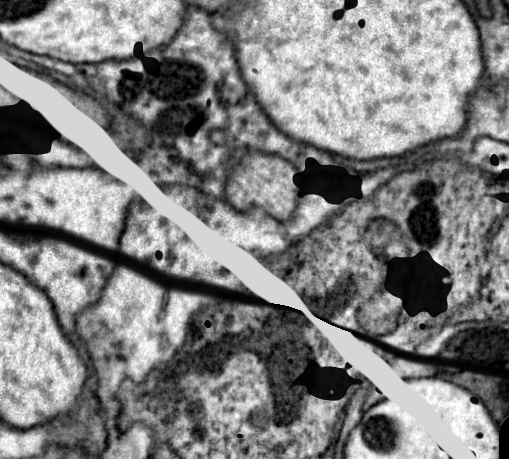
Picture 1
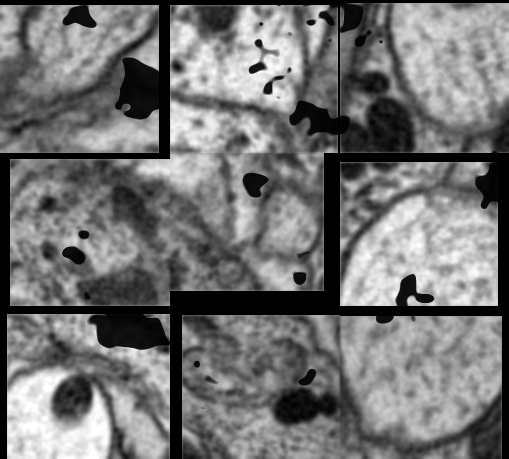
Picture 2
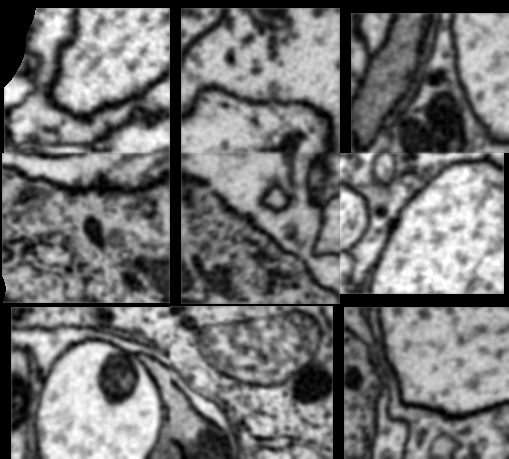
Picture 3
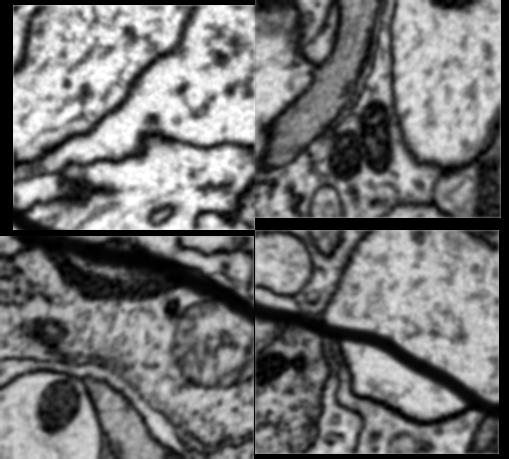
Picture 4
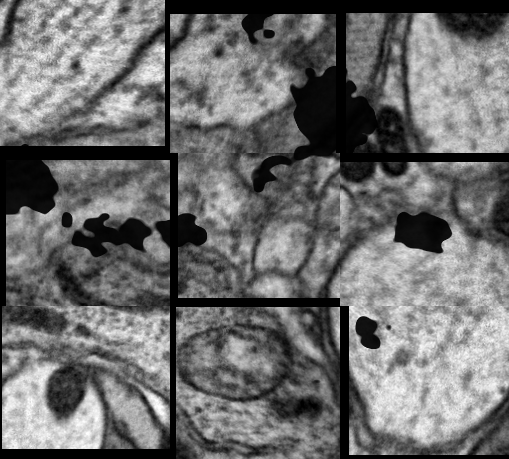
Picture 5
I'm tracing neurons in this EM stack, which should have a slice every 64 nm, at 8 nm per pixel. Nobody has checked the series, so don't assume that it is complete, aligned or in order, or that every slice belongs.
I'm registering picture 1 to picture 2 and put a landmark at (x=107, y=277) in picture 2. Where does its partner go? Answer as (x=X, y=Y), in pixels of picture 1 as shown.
(x=272, y=391)

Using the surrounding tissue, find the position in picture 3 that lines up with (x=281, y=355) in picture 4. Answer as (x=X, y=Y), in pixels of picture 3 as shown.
(x=321, y=375)

